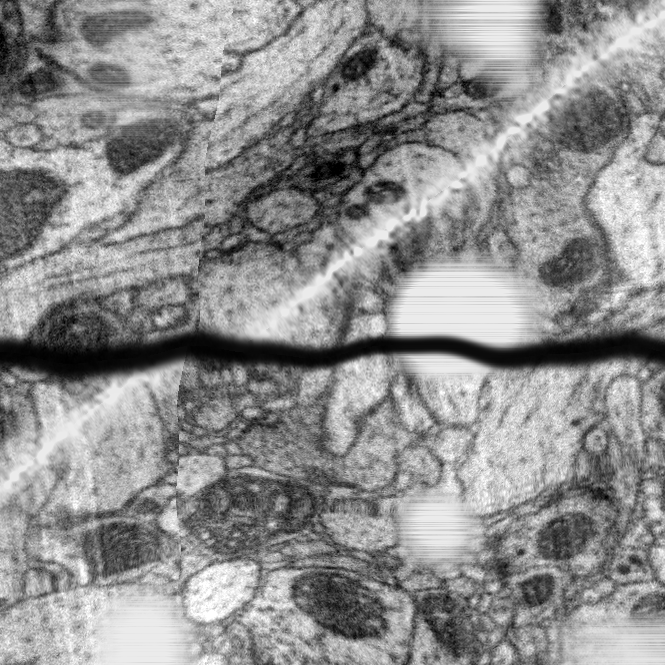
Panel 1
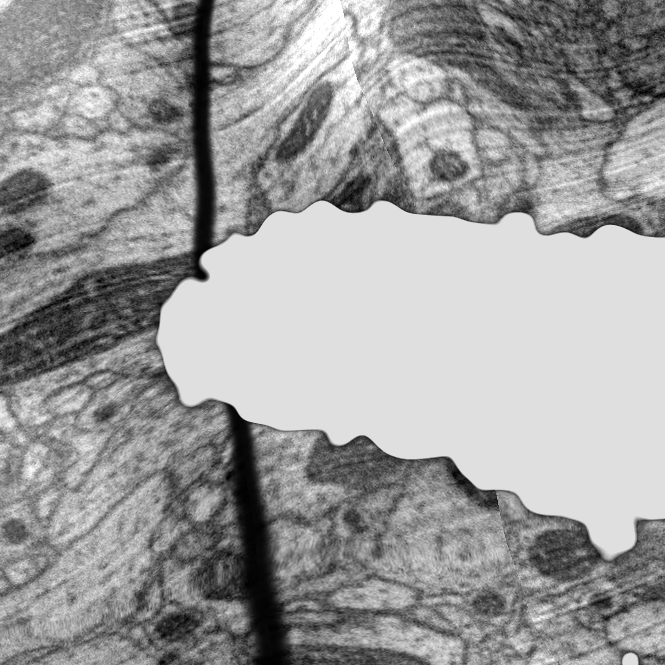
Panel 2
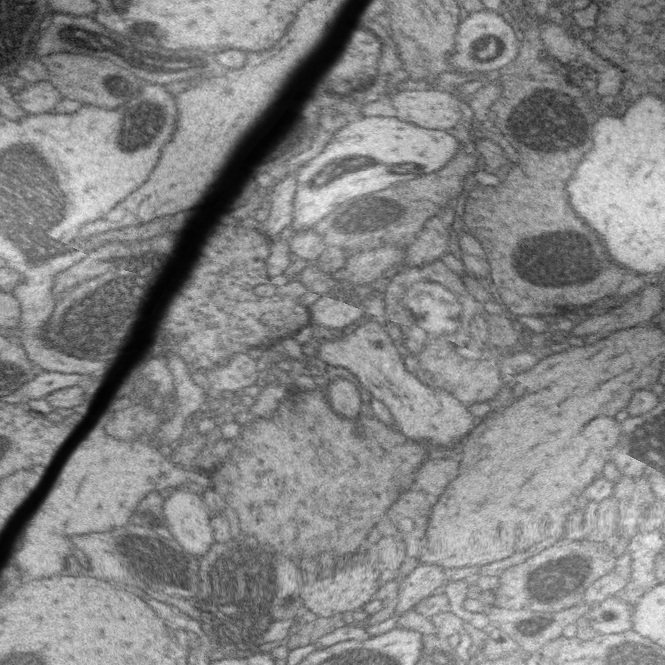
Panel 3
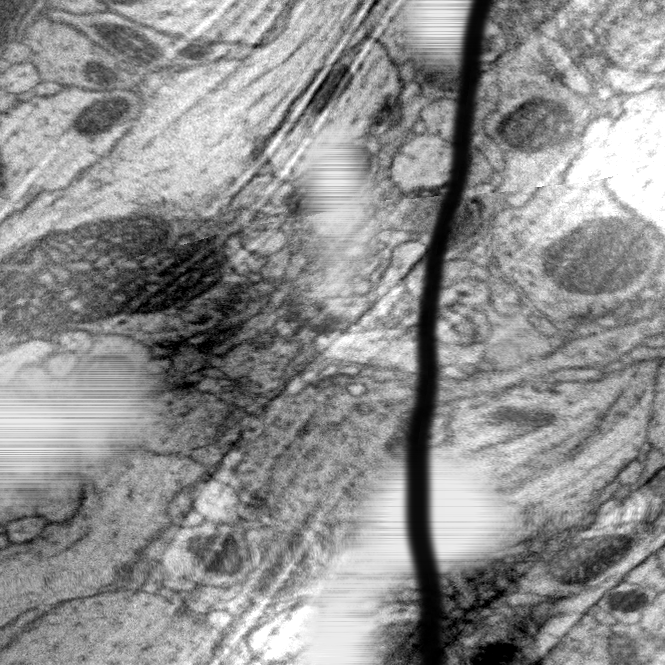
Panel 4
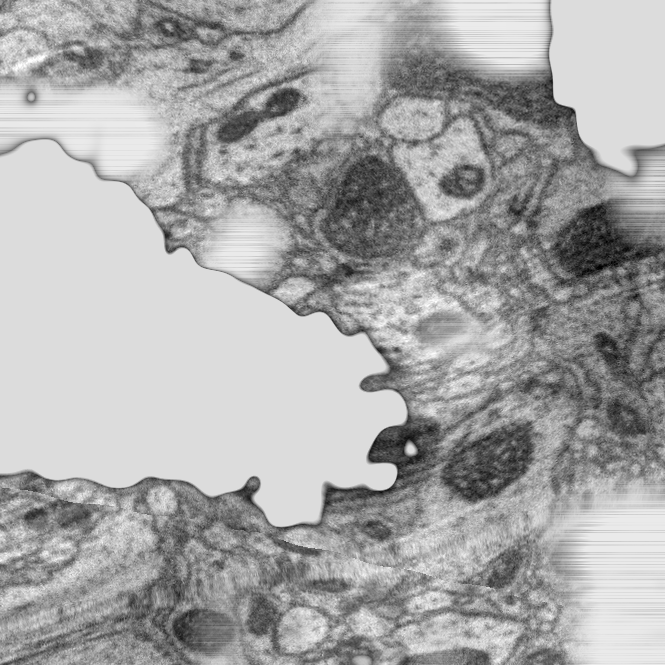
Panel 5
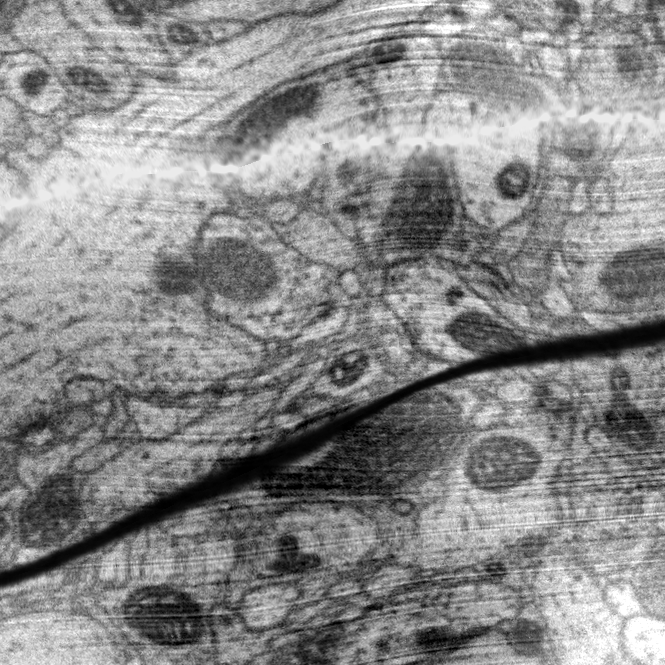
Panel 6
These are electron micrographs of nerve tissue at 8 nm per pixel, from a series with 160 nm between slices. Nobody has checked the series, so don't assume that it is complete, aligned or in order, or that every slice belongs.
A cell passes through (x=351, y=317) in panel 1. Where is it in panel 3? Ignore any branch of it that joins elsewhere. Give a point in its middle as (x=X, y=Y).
(x=335, y=310)

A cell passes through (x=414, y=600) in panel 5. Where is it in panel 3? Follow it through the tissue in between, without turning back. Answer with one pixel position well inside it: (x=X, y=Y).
(x=423, y=581)

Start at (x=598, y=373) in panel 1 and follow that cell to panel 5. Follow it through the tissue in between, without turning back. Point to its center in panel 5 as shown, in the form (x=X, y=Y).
(x=462, y=532)

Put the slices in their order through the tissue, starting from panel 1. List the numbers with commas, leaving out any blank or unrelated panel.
1, 3, 4, 2, 5, 6

